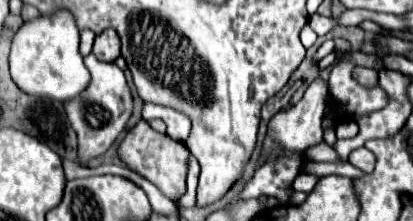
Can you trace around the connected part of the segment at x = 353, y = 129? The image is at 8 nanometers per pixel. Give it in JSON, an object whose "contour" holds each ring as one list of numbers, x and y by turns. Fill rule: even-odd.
{"contour":[[344,121,344,123,336,125,336,137,338,139,350,139,350,137,356,137,356,133,358,133,356,121]]}

